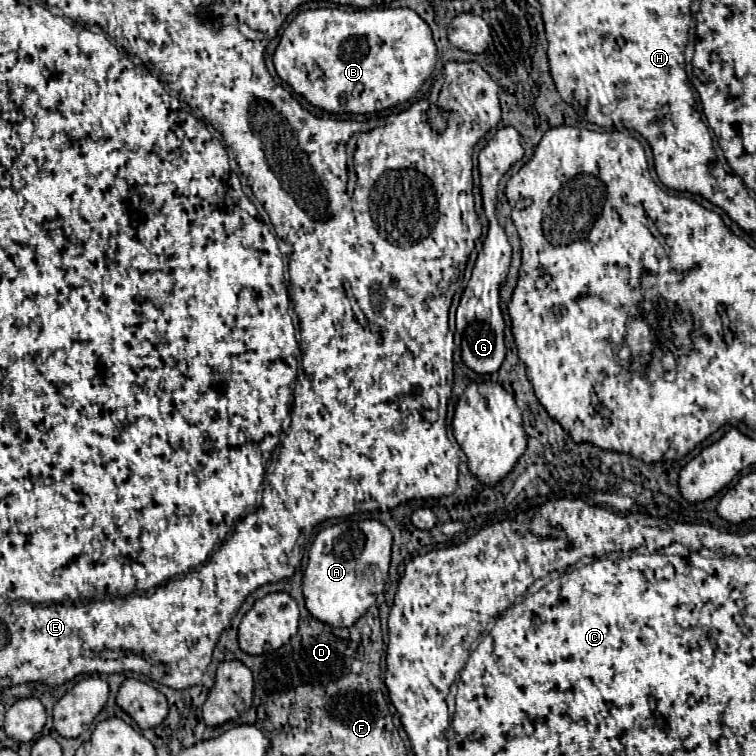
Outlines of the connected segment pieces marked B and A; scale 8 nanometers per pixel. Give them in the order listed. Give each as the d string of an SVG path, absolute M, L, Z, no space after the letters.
M371 7L369 9L308 9L300 11L284 29L274 51L274 67L282 81L286 81L310 105L328 113L368 115L374 111L396 107L416 97L424 81L436 65L436 45L428 23L408 7Z
M374 519L350 521L350 525L338 523L322 529L310 547L310 559L302 579L308 613L334 627L354 625L374 605L376 595L384 591L391 551L392 533Z

